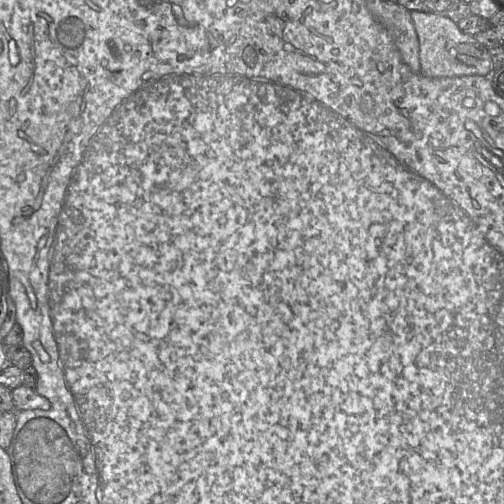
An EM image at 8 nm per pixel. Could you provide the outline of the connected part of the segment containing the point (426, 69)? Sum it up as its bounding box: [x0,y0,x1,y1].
[410,11,492,78]

